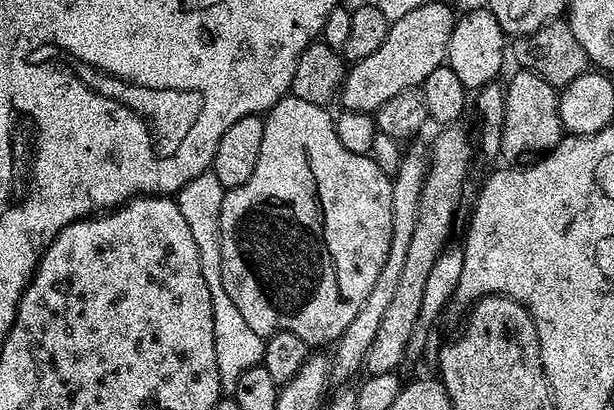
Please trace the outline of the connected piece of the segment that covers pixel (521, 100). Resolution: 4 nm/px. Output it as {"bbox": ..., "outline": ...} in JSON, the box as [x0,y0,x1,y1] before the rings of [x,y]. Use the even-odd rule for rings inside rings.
{"bbox":[499,68,566,163],"outline":[[[517,68],[516,74],[504,85],[504,118],[502,119],[502,143],[499,156],[505,157],[505,162],[516,163],[519,157],[531,158],[533,155],[543,155],[549,152],[566,135],[562,119],[558,115],[558,103],[560,95],[557,86],[546,83],[542,75],[534,75],[534,71]]]}

